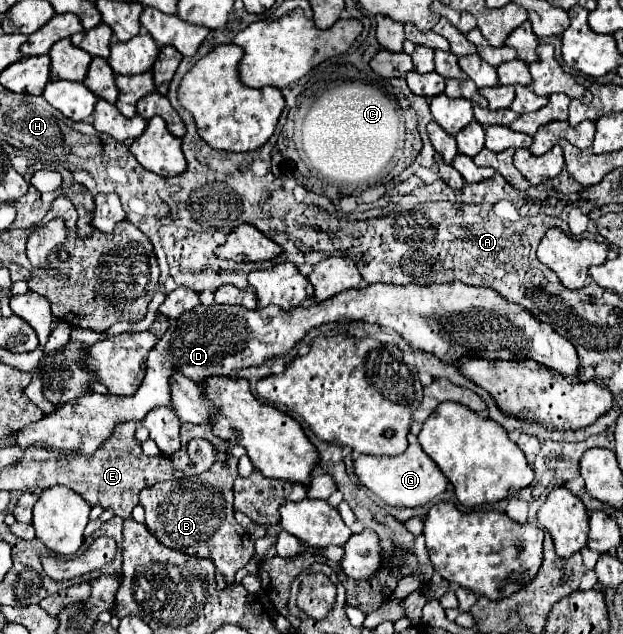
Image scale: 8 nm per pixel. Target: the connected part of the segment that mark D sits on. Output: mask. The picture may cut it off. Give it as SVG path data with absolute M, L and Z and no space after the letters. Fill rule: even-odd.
M370 283L364 289L350 289L342 291L322 303L314 303L310 307L296 307L290 311L284 311L276 305L264 307L264 309L246 309L242 305L196 305L192 311L182 313L178 319L174 319L168 327L168 331L158 339L154 349L148 353L146 361L146 377L138 391L132 397L116 397L116 395L84 395L82 399L76 399L74 403L66 403L60 409L56 409L50 415L44 415L38 423L30 423L22 427L16 433L16 445L20 449L28 447L44 447L54 449L62 453L82 453L92 455L114 431L114 425L124 421L142 421L148 411L154 407L168 407L170 405L170 371L180 371L194 383L202 385L208 377L230 377L232 371L262 365L266 359L288 353L312 327L320 327L322 323L332 321L366 321L376 323L380 327L392 327L396 333L400 333L414 349L428 351L436 355L444 363L458 365L462 357L480 357L480 359L504 359L504 361L524 361L534 359L542 363L544 367L558 371L560 375L574 379L578 375L578 355L574 345L568 339L562 339L548 323L536 321L524 307L518 307L516 303L506 301L502 295L498 295L494 289L484 287L470 287L464 283L442 283L442 285L386 285L386 283Z

